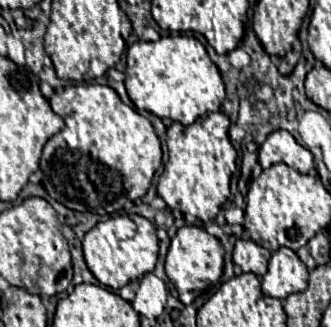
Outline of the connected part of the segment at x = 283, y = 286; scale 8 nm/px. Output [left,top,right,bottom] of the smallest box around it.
[261,248,309,298]

